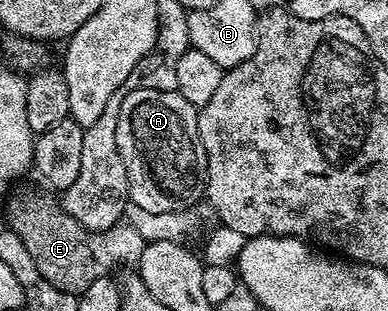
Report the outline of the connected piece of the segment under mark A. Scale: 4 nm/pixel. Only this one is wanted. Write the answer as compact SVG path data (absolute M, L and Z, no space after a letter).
M151 84L140 85L138 90L129 90L125 96L125 101L127 101L127 106L133 106L133 114L131 114L131 118L133 118L133 124L135 124L135 132L139 132L139 136L141 136L145 148L147 148L149 154L151 154L151 160L153 160L153 166L155 166L155 174L157 174L157 186L155 186L155 188L165 188L167 192L171 192L171 194L175 194L175 196L187 198L187 200L175 200L175 202L163 200L163 202L159 202L159 204L151 204L149 208L155 208L155 214L157 214L157 208L167 208L167 212L173 212L174 210L185 210L194 207L196 203L193 201L193 196L198 196L199 198L202 197L206 185L207 173L207 157L205 156L205 148L203 147L199 136L199 111L197 107L193 104L189 104L189 100L185 100L185 96L181 96L178 90L156 90L154 85Z

